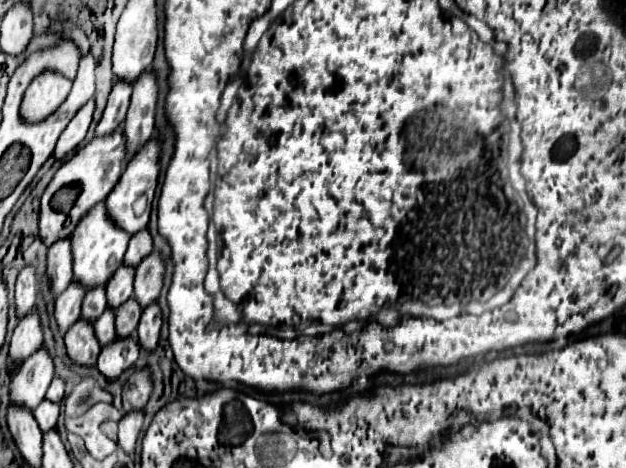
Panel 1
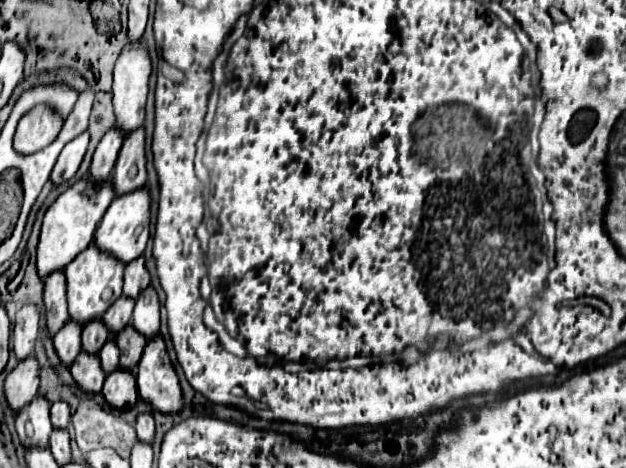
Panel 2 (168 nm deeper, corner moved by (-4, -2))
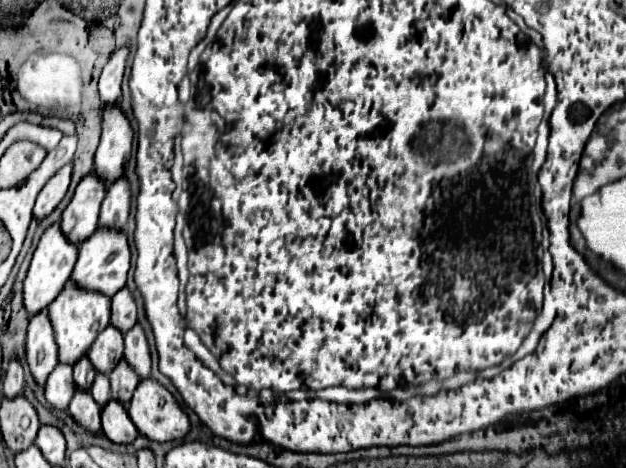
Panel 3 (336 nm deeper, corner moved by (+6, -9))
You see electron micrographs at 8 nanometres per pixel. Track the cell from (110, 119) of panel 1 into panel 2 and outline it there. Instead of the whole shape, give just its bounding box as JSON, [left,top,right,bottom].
[91,125,123,181]

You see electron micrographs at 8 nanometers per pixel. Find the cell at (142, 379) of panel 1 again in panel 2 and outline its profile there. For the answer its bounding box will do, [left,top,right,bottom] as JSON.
[135,413,155,443]

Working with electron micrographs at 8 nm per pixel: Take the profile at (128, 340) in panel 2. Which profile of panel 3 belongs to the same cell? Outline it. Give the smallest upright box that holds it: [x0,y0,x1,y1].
[111,360,139,406]

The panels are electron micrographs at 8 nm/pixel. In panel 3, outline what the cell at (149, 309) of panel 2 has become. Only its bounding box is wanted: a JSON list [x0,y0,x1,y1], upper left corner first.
[125,324,151,380]

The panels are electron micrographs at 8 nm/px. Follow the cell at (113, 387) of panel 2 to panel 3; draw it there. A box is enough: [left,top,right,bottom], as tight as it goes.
[101,400,139,444]

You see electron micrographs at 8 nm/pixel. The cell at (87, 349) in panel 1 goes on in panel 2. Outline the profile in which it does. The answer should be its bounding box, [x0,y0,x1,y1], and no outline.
[69,353,105,393]

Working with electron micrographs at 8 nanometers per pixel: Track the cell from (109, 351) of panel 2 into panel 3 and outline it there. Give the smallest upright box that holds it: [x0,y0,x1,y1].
[91,374,111,408]

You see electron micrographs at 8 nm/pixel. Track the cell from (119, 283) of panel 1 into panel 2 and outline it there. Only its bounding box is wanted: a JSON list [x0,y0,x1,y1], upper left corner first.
[103,295,135,335]

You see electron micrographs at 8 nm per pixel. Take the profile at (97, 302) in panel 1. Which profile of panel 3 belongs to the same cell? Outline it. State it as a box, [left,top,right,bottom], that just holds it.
[73,358,95,390]

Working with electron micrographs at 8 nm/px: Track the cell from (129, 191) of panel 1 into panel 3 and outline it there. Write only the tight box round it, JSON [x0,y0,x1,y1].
[69,228,131,298]

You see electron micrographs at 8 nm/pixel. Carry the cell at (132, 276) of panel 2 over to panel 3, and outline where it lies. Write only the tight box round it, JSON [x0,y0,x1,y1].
[111,288,137,334]

